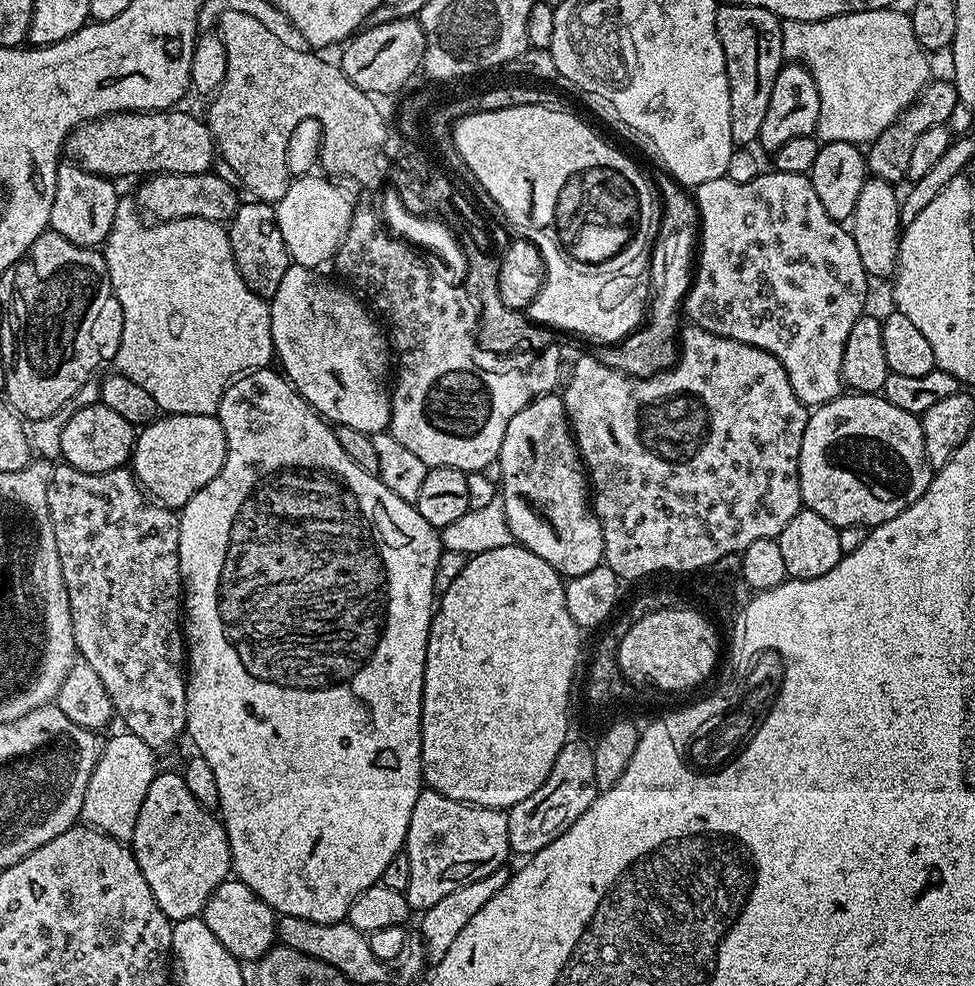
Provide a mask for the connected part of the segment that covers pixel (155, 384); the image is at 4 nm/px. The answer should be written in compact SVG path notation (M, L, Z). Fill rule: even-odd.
M121 199L116 206L114 226L102 245L112 295L124 315L115 371L150 390L161 413L216 416L224 389L237 376L273 363L269 301L254 294L242 282L223 223L206 218L182 218L148 222L144 228L143 222L135 199Z

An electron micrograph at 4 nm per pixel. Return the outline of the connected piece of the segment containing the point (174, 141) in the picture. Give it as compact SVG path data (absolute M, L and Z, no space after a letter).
M165 110L163 112L115 112L109 116L103 116L101 120L92 120L89 124L79 124L68 134L63 151L71 163L82 166L87 172L93 172L96 176L117 178L116 176L140 176L169 172L175 176L189 176L190 174L202 174L213 167L212 159L218 156L218 149L212 132L207 123L188 112L181 110Z

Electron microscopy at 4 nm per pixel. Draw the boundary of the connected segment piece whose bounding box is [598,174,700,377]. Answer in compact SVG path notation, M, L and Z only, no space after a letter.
M667 174L661 177L660 188L658 184L658 200L662 211L658 216L658 231L655 233L654 247L650 253L650 311L642 326L631 336L619 344L601 347L598 352L603 364L617 368L627 376L655 376L657 372L663 372L676 363L682 305L688 295L688 289L692 287L694 261L698 256L700 212L696 209L696 201L683 184L676 183Z

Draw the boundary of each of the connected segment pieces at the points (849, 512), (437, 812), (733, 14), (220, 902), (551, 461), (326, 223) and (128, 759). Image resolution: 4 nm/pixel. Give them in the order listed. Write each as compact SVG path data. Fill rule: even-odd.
M841 394L809 415L806 434L802 434L802 454L798 454L800 503L814 510L814 514L822 514L826 522L838 529L862 526L871 530L882 522L890 522L890 518L922 498L933 475L926 458L920 418L886 402L883 395Z
M425 787L418 794L418 802L414 802L414 814L410 814L406 854L410 858L410 886L406 893L409 909L430 909L440 899L446 898L446 894L461 886L470 886L470 882L478 882L478 878L486 878L486 874L494 874L494 870L509 863L508 813L499 808L463 804L454 798L446 798L446 794L438 794L433 788Z
M738 2L721 3L716 9L718 42L722 42L726 74L730 86L730 134L736 146L752 146L760 139L766 106L770 106L770 90L774 78L786 63L783 54L783 26L780 17L758 6L742 6Z
M235 878L222 881L214 894L210 894L202 918L206 926L210 926L214 938L218 938L218 942L222 942L226 950L230 950L232 957L241 962L259 962L278 940L277 913L266 902L262 902L262 898L258 898L258 894L250 890L250 886Z
M559 395L538 396L510 418L499 468L504 513L515 543L538 554L564 578L601 567L602 526L590 503L590 480Z
M313 172L293 179L286 194L275 203L276 217L283 241L286 242L289 259L308 268L321 267L320 264L335 257L341 242L349 230L353 214L358 206L359 187L352 182L336 184L333 179Z
M124 730L121 733L121 736L103 741L94 774L90 774L90 782L86 786L86 798L80 814L87 827L97 828L118 841L128 842L134 834L134 822L138 822L138 810L142 810L146 790L150 790L150 782L154 782L158 774L158 767L154 749L146 746L146 742L132 732Z

